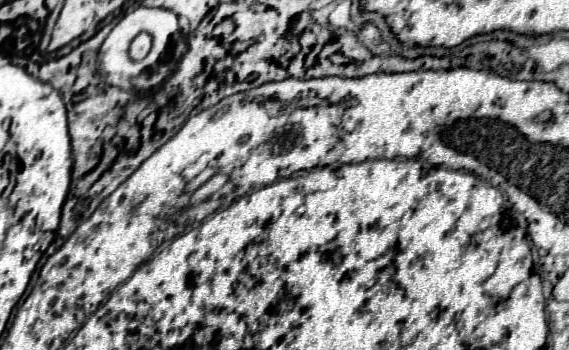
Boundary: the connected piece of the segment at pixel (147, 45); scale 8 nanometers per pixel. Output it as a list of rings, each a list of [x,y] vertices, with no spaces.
[[[141,32],[141,34],[133,40],[133,44],[131,44],[131,48],[129,48],[129,56],[131,56],[133,60],[143,60],[143,58],[149,54],[149,50],[151,50],[151,36],[145,34],[145,32]]]

